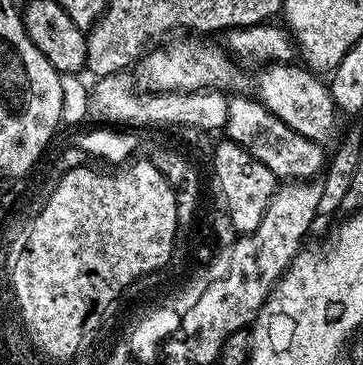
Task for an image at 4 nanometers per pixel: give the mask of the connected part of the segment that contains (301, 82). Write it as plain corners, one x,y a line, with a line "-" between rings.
283,62
265,65
261,70
264,71
256,78
254,94
270,113
278,116
282,124
294,128
294,132
306,136
311,142
329,144
328,142
337,141
342,130
342,125
340,126
342,118
336,109
332,93
328,90
328,83
323,77
317,76
303,65

